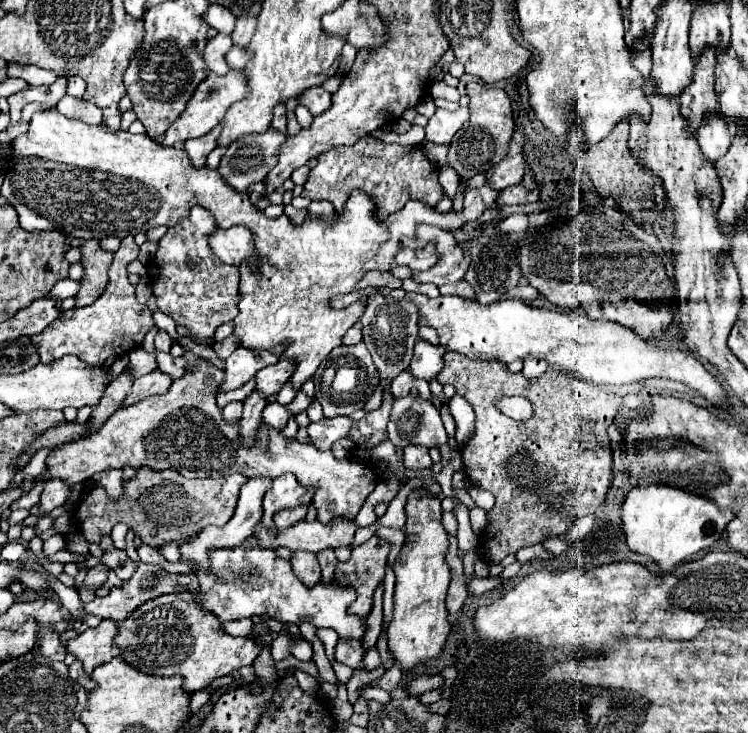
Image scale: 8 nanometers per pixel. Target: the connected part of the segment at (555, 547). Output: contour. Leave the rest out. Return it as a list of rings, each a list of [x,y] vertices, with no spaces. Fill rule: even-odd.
[[[551,537],[544,541],[543,546],[554,556],[558,556],[567,547],[567,543],[563,541],[563,537]]]

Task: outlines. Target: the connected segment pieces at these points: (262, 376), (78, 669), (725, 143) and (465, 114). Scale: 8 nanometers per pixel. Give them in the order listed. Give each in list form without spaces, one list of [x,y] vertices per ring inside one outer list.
[[[281,359],[275,365],[263,367],[253,379],[255,379],[255,391],[259,391],[265,397],[277,395],[279,389],[287,383],[289,375],[293,373],[293,363],[289,359]]]
[[[75,661],[73,665],[69,665],[69,677],[71,677],[73,681],[77,681],[85,691],[91,691],[91,689],[97,687],[97,685],[91,681],[91,677],[83,671],[83,667],[81,667],[79,661]]]
[[[711,115],[707,125],[701,125],[697,131],[697,143],[703,151],[703,157],[709,163],[721,159],[731,147],[731,127],[725,123],[721,115]]]
[[[459,107],[457,111],[437,109],[435,115],[429,119],[429,125],[425,127],[427,141],[437,145],[449,145],[467,119],[469,119],[469,107]]]

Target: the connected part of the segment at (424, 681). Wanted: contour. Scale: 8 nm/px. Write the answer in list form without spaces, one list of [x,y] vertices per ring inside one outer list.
[[[435,675],[435,677],[417,677],[409,683],[409,695],[419,695],[419,693],[425,693],[429,689],[439,689],[443,687],[445,679],[443,675]]]

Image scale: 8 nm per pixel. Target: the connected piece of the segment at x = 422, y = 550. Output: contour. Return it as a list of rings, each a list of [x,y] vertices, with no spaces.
[[[411,493],[405,505],[407,511],[407,525],[405,525],[405,533],[409,535],[409,543],[403,545],[401,555],[397,557],[397,563],[393,567],[395,571],[395,611],[393,611],[393,619],[387,627],[387,635],[389,635],[389,649],[393,659],[401,665],[403,673],[409,673],[415,669],[415,665],[419,663],[427,663],[435,657],[441,655],[443,647],[445,647],[445,639],[451,631],[449,619],[447,619],[447,609],[445,609],[445,597],[447,597],[447,587],[451,581],[451,571],[445,563],[445,551],[447,551],[447,533],[441,525],[441,501],[437,497],[425,497],[425,495],[417,495]]]

